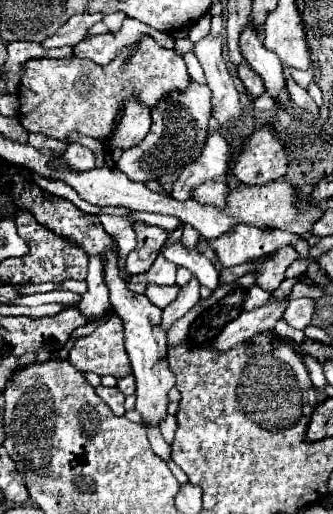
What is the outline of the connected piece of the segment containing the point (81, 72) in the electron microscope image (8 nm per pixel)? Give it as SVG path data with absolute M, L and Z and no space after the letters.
M144 36L138 42L138 50L128 62L126 58L130 58L130 46L124 48L108 66L80 58L28 60L18 86L20 124L28 132L40 132L56 140L64 140L74 130L104 140L112 132L116 114L132 94L136 94L142 104L154 108L166 94L172 90L184 92L190 84L184 58L176 50L162 48L150 36Z

